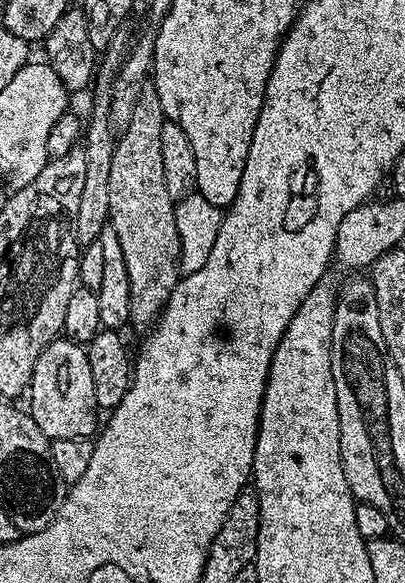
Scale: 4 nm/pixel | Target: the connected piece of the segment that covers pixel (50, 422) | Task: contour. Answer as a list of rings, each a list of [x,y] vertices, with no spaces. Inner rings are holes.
[[[66,336],[56,338],[41,352],[33,368],[29,387],[30,398],[30,416],[37,428],[41,428],[41,432],[45,432],[49,439],[65,436],[91,438],[100,425],[100,415],[97,413],[93,396],[93,375],[89,369],[89,356],[80,343],[72,342]]]

